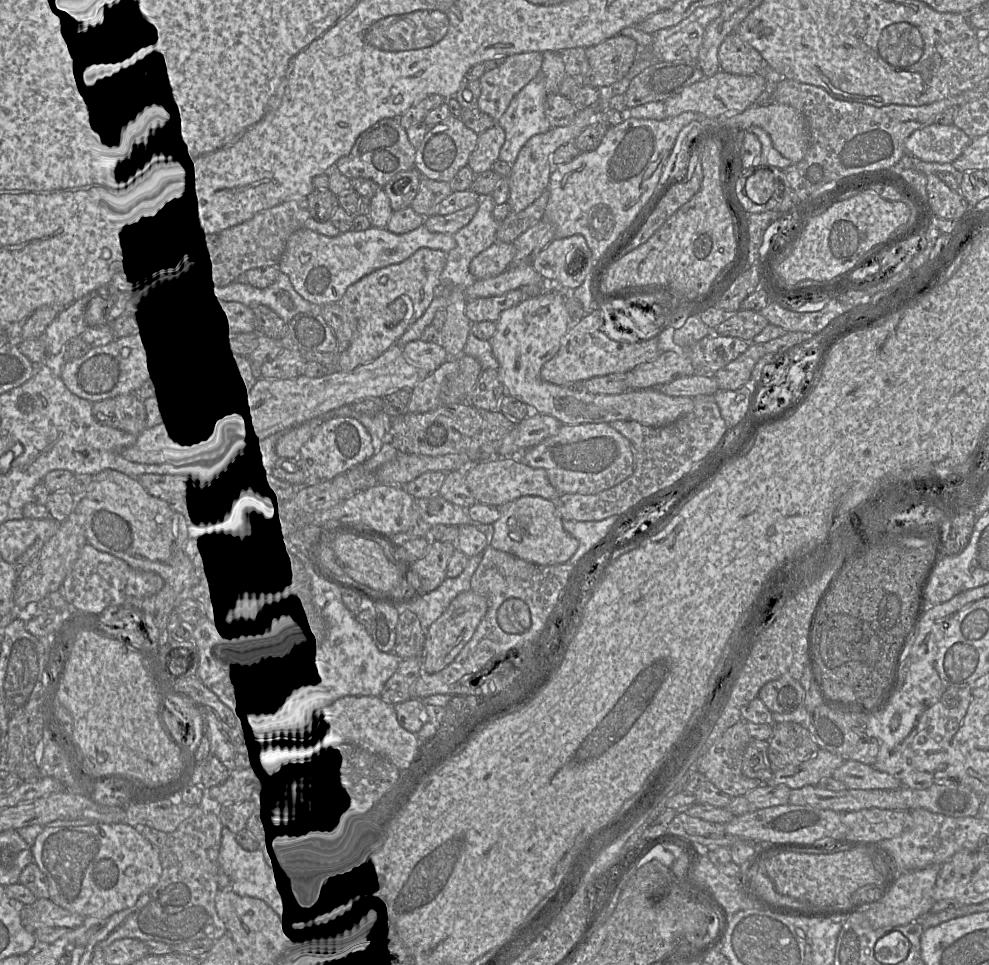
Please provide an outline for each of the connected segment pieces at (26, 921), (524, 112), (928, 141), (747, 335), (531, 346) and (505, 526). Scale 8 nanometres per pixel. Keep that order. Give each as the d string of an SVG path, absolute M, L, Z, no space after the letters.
M49 898L24 905L20 915L23 926L34 935L38 945L52 944L84 922L83 916L56 905Z
M539 73L511 100L496 122L505 132L499 159L513 164L519 151L534 135L547 132L551 126L544 112L547 93L544 75Z
M933 123L914 131L905 141L905 154L924 162L951 163L971 138L955 125Z
M751 309L728 313L728 318L712 329L720 336L731 336L751 341L768 325L768 320Z
M559 290L558 292L550 292L547 294L542 294L542 295L539 295L536 297L532 297L530 299L527 299L527 300L519 303L518 305L516 305L510 309L503 311L500 314L499 319L496 322L496 332L494 333L492 338L489 340L489 342L492 347L493 355L499 363L499 368L498 368L499 377L505 387L505 391L507 394L521 400L527 406L535 407L536 411L540 414L550 415L550 416L556 418L563 425L578 425L578 424L585 424L585 423L610 423L610 422L616 421L616 420L626 420L626 421L637 421L643 425L650 426L650 427L662 427L662 426L675 422L681 416L683 416L693 410L694 399L692 397L668 396L668 395L658 391L658 389L655 389L655 388L627 390L620 394L612 394L612 395L591 394L591 393L587 392L586 390L571 390L571 389L567 388L566 386L556 385L556 384L552 384L550 382L544 381L540 376L541 368L547 361L552 359L557 354L557 352L560 348L560 343L561 343L562 337L567 333L570 326L572 325L571 317L565 306L565 292L571 292L571 291Z
M523 496L498 508L500 517L493 525L479 525L479 529L487 534L488 546L490 545L497 550L507 552L537 565L565 563L576 552L579 541L565 531L554 500L544 499L539 496Z

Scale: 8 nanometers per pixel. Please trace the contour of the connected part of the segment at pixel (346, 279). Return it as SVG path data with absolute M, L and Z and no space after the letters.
M424 225L405 234L372 226L363 231L351 229L333 237L303 227L288 238L278 266L302 298L322 306L339 302L351 284L377 269L404 261L420 248L439 249L448 254L455 245L452 234L430 232Z

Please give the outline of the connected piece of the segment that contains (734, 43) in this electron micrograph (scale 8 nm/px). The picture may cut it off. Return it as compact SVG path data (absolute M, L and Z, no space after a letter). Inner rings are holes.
M736 33L729 34L718 50L721 71L736 75L751 75L768 63L751 45Z

